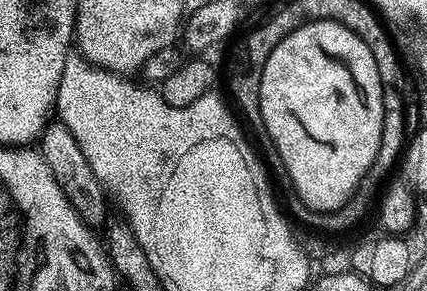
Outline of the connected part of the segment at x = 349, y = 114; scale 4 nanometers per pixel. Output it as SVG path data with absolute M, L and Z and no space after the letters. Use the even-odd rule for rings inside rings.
M314 21L281 39L258 75L261 119L285 167L289 185L316 214L334 213L363 184L381 147L385 86L379 78L373 51L349 27L336 21Z

